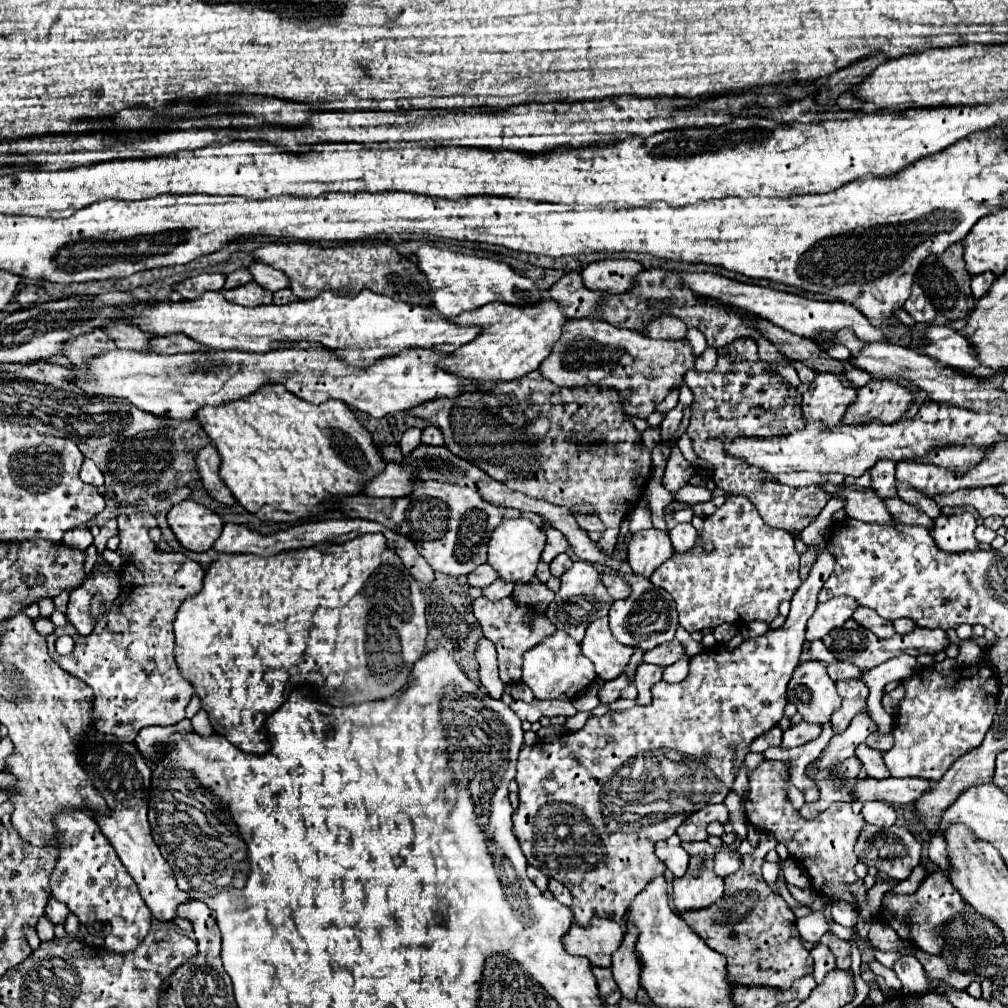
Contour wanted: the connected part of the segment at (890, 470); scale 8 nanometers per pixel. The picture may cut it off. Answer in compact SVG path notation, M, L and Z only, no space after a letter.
M881 461L871 469L871 489L875 489L877 495L889 497L895 495L895 463L893 461Z

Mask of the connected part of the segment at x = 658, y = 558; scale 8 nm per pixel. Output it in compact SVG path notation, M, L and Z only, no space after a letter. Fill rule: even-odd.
M657 529L639 531L629 541L629 565L633 573L651 577L657 567L673 557L673 545L667 533Z

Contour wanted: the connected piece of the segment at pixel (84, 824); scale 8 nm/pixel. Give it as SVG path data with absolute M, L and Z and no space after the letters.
M63 811L55 819L61 837L57 867L51 875L51 893L63 901L81 921L91 927L95 921L111 923L111 935L105 937L105 949L125 953L137 949L151 929L151 911L143 903L139 889L131 875L125 871L115 849L99 831L95 819L85 811Z

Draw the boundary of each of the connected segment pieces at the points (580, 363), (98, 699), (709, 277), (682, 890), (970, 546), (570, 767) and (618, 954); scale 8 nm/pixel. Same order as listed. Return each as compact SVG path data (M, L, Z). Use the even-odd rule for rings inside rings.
M567 319L563 325L563 333L559 341L553 345L553 351L549 357L539 365L539 371L543 379L559 385L559 387L585 387L585 383L591 385L609 385L617 387L619 395L623 397L625 411L633 417L647 419L655 407L669 395L675 383L683 381L683 375L695 367L695 357L691 351L689 341L655 341L649 339L637 331L629 329L617 329L601 319Z
M151 513L119 515L117 521L119 521L119 539L121 539L117 551L125 559L125 567L121 571L121 581L123 581L121 595L115 599L111 611L99 617L97 627L89 637L77 635L75 627L67 623L65 627L57 627L51 635L47 635L47 643L49 643L49 655L55 659L55 663L95 691L93 715L95 715L97 731L133 743L137 733L147 725L169 725L185 719L185 707L193 697L193 687L189 681L183 679L179 667L175 665L173 621L181 603L201 591L205 569L199 563L185 557L183 553L161 555L157 551L157 547L149 537L149 529L157 525L157 519ZM61 635L71 635L75 639L75 649L69 655L59 655L55 651L55 641Z
M683 273L683 283L701 297L711 297L725 305L741 307L741 309L751 311L751 313L771 321L773 325L777 325L785 331L791 331L795 335L801 335L801 337L815 337L819 331L839 331L843 327L853 329L861 341L887 341L887 335L889 335L889 331L873 327L865 319L865 315L861 315L861 311L857 307L853 307L851 303L845 303L845 301L831 301L831 303L815 301L815 299L807 299L803 295L795 295L795 293L787 293L787 291L779 291L779 289L771 289L771 287L739 283L739 281L727 279L717 273Z
M711 855L711 871L705 867L691 865L689 873L673 881L673 903L677 911L685 911L691 907L709 907L723 895L723 877L713 873L713 855Z
M971 513L939 515L933 521L931 537L935 539L939 549L945 549L949 553L975 551L975 549L979 549L979 543L973 535L975 527L977 527L977 523Z
M823 549L823 553L817 557L811 575L807 577L807 581L797 589L797 593L791 599L791 611L787 615L787 621L783 623L783 627L779 629L769 629L765 635L759 637L751 637L745 639L739 647L735 649L727 649L727 647L715 647L715 649L707 649L699 655L695 655L689 663L689 675L681 681L681 683L665 683L659 681L657 685L653 685L653 703L649 707L641 707L635 705L623 713L607 713L603 717L589 717L585 727L581 731L575 733L561 733L555 741L539 741L533 747L523 747L517 759L517 783L519 783L519 807L513 813L513 835L517 837L521 851L525 853L529 865L533 867L551 867L551 877L557 879L559 883L563 883L571 895L573 895L573 917L575 923L587 927L589 921L597 915L603 919L613 919L619 925L625 923L625 913L631 905L631 901L645 889L645 885L653 879L653 875L663 873L665 865L655 857L655 843L661 839L669 839L677 827L695 811L699 811L705 805L713 805L713 803L723 803L723 799L727 797L727 793L731 791L731 785L739 773L739 767L745 761L745 755L751 751L751 743L767 733L771 727L775 727L781 719L783 719L783 711L787 705L787 683L791 681L791 675L795 671L795 667L799 665L799 655L801 655L801 647L805 641L805 623L809 619L809 615L813 615L815 607L817 607L817 595L821 591L821 587L825 585L825 581L829 579L833 571L833 555Z
M625 925L625 937L619 945L619 949L613 953L613 977L617 987L621 989L625 999L635 999L637 989L639 989L639 957L635 953L635 943L637 943L637 929L633 925Z

